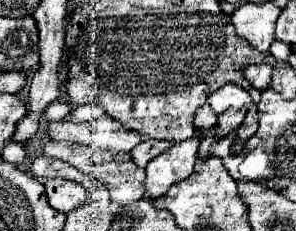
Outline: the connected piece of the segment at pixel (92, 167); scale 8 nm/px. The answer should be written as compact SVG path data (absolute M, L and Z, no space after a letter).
M50 141L44 147L44 155L48 157L56 157L62 159L66 163L70 163L72 167L76 167L82 173L94 175L98 181L102 181L112 197L114 205L126 205L126 203L134 203L142 197L146 197L142 183L146 179L146 171L142 167L138 167L132 159L130 153L116 153L116 151L104 151L104 149L92 149L92 147L84 147L84 145L76 145L76 143L60 143L60 141Z

